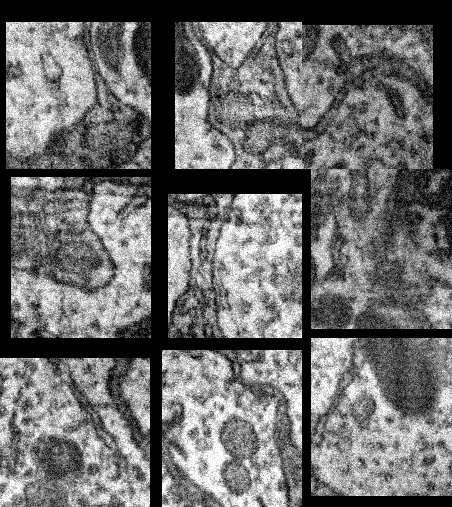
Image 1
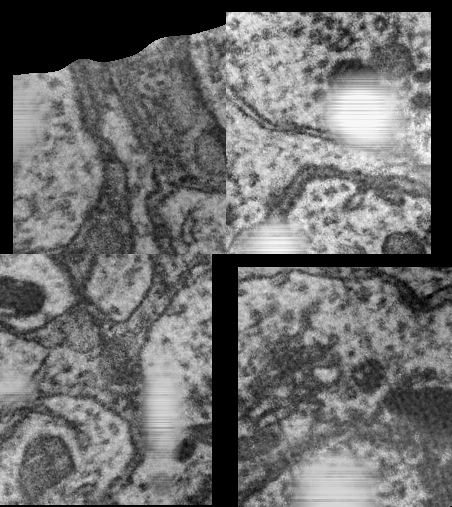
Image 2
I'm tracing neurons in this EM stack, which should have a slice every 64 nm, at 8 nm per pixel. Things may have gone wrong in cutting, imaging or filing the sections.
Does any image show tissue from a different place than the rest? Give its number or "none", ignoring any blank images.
none

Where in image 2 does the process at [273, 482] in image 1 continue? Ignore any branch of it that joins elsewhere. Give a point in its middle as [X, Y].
[387, 243]

